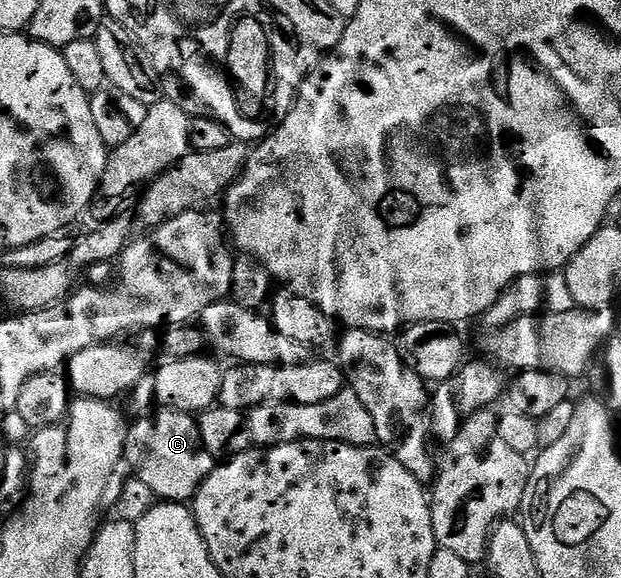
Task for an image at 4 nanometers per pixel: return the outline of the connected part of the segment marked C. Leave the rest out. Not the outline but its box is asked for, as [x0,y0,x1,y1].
[126,409,216,503]

